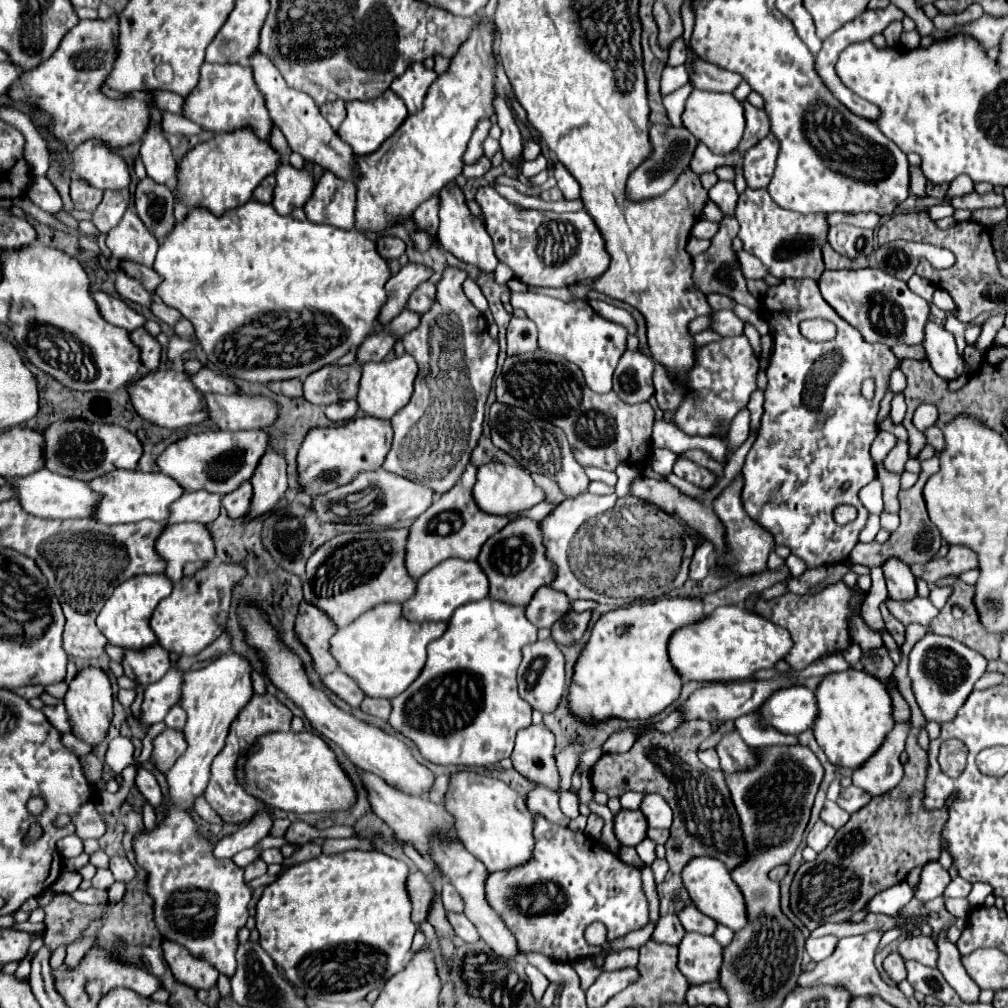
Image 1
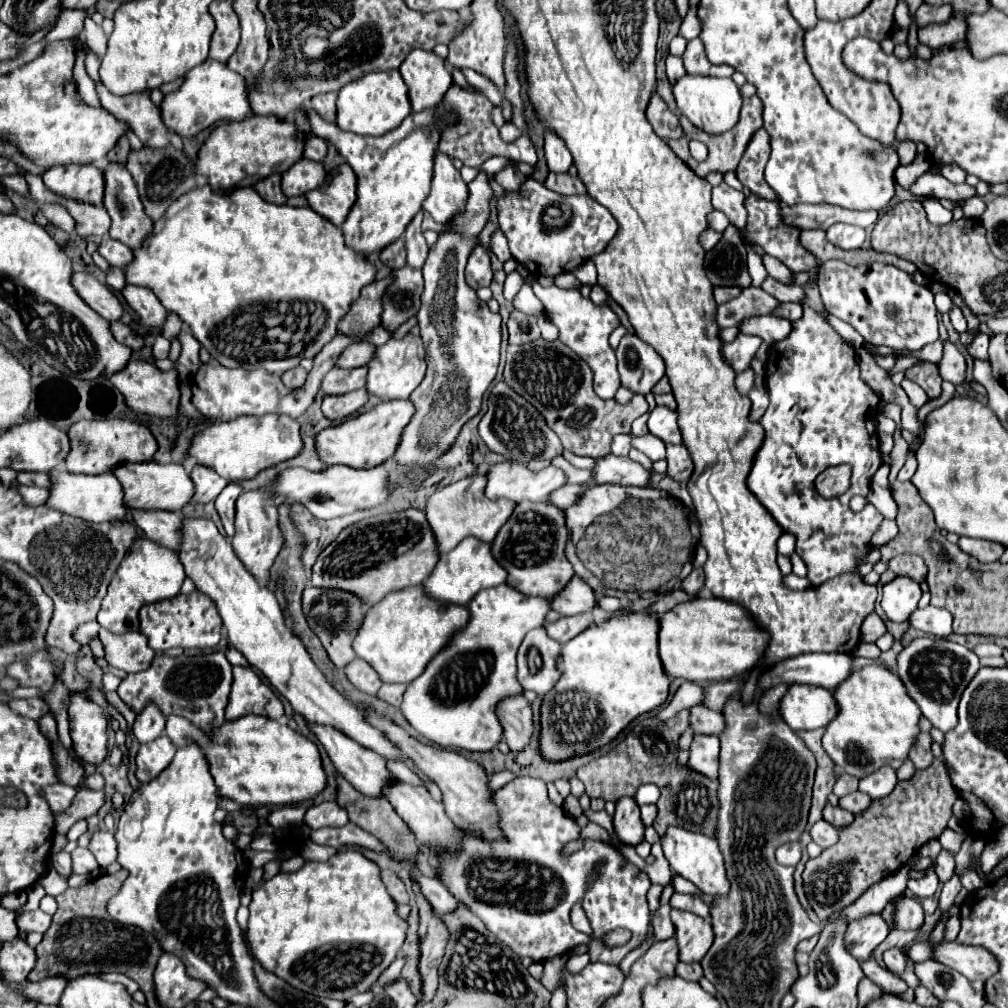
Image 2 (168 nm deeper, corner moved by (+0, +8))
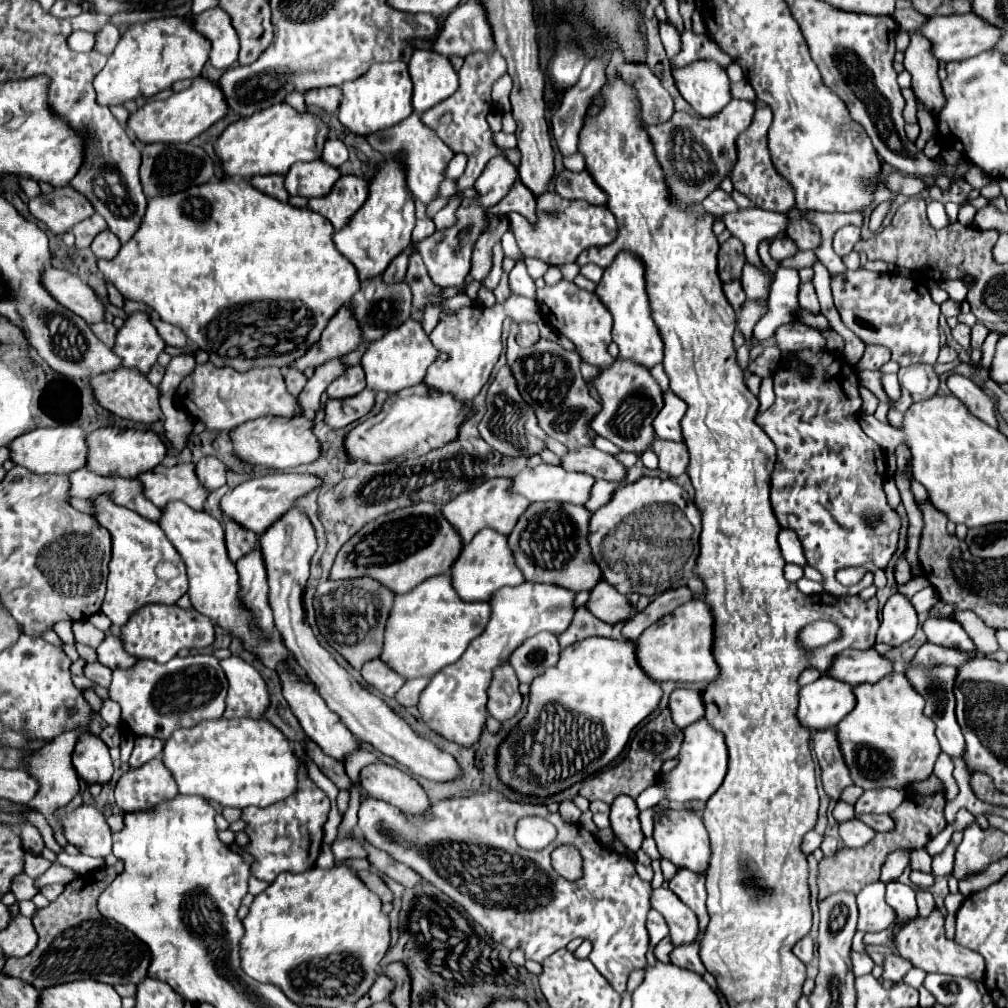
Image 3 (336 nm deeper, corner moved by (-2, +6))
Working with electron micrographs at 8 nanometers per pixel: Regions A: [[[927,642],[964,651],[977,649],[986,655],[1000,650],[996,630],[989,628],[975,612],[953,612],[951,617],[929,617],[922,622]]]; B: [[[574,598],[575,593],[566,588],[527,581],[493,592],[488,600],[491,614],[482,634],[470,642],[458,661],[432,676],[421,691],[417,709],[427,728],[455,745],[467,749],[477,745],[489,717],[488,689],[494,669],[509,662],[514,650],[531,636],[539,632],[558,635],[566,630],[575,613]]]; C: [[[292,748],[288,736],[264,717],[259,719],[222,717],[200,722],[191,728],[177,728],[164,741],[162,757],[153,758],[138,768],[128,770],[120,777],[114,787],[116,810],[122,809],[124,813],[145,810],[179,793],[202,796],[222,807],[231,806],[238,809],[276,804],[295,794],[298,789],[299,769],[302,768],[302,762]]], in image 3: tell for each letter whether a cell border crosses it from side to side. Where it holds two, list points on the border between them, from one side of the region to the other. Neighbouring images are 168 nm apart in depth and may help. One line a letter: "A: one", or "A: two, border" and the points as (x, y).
A: two, border (950, 617), (962, 624), (972, 639), (975, 648)
B: one
C: two, border (161, 757), (163, 763), (173, 776), (179, 792)

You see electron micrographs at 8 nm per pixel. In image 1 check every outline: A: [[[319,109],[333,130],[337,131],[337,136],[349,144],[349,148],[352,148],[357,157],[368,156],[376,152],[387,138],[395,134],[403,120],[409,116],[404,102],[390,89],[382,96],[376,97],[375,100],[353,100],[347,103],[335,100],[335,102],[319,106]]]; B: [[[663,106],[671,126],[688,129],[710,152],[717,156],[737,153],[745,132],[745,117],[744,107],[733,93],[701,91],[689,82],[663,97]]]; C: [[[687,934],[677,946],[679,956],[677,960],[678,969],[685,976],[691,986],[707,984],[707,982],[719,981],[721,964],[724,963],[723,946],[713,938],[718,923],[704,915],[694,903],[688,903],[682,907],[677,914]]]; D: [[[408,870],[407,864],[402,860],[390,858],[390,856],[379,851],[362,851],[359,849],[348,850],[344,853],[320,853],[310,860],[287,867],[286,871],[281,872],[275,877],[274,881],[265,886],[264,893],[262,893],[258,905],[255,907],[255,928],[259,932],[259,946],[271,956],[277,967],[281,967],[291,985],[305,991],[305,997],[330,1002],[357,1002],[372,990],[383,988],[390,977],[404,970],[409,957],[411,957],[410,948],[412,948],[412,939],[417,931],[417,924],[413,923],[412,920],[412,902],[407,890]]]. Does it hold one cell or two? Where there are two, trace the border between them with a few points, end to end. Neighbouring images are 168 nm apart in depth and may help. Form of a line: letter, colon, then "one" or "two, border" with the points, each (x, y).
A: two, border (346, 103), (346, 114), (337, 131)
B: two, border (694, 88), (685, 100), (684, 109), (681, 114), (683, 126)
C: two, border (687, 932), (696, 931), (712, 937)
D: one

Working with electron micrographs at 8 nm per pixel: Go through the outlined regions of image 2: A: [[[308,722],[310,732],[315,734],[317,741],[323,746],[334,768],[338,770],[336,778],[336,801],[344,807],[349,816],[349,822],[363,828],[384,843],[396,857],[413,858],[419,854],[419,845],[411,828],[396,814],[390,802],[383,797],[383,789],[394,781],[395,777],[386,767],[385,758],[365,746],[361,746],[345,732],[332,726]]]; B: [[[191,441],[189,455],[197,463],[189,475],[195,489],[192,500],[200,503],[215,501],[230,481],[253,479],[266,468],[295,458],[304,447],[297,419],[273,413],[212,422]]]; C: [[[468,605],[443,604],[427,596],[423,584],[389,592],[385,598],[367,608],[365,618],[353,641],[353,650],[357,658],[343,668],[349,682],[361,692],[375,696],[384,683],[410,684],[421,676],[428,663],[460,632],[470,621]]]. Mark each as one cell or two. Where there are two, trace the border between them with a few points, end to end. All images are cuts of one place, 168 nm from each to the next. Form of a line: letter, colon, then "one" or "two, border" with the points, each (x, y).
A: two, border (339, 775), (366, 795), (382, 796)
B: two, border (197, 464), (212, 467), (229, 482)
C: two, border (357, 657), (363, 659), (384, 682)

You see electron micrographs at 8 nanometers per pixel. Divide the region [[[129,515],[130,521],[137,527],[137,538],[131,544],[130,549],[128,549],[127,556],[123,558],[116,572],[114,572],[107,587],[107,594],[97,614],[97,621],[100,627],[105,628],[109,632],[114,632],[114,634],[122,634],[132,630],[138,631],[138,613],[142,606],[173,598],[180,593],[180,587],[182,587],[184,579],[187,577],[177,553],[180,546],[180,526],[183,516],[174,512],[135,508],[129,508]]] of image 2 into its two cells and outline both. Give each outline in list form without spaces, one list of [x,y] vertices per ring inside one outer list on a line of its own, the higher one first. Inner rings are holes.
[[[129,508],[130,521],[148,539],[177,551],[180,546],[180,526],[183,516],[179,513]]]
[[[137,529],[137,538],[131,544],[127,556],[120,562],[107,587],[107,594],[97,614],[100,627],[114,634],[138,631],[138,613],[142,606],[173,598],[180,593],[180,587],[186,577],[177,551],[157,544]]]

